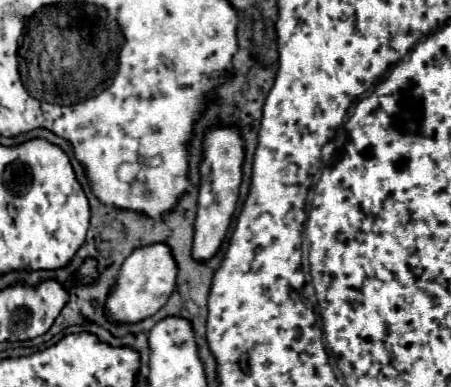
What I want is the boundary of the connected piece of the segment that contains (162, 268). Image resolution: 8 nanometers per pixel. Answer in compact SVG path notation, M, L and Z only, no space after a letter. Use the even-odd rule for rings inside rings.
M152 244L152 248L138 248L120 268L120 274L106 298L104 314L112 324L134 324L156 314L176 286L176 264L172 264L172 256L168 256L168 248L164 244Z

